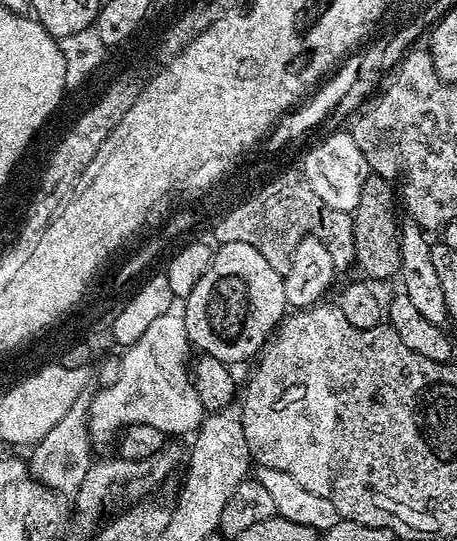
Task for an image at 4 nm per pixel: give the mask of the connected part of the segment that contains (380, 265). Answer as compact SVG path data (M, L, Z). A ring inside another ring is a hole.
M370 174L367 178L367 182L363 182L363 194L359 194L359 206L352 212L353 217L353 255L355 257L356 267L361 267L360 275L368 278L370 281L378 282L377 280L385 280L388 276L396 277L398 275L401 266L401 241L399 239L399 220L393 217L393 192L395 196L395 188L390 181L386 180L383 176L376 174Z

